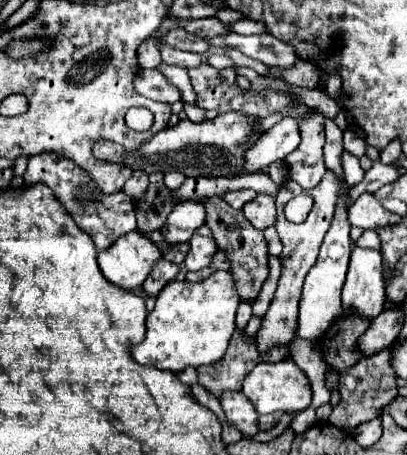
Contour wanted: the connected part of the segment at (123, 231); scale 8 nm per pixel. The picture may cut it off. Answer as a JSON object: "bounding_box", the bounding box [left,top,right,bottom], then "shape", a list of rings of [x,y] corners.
{"bounding_box":[23,153,137,251],"shape":[[[41,153],[29,159],[27,171],[23,173],[23,185],[31,187],[33,183],[45,183],[49,189],[55,191],[59,203],[67,209],[67,213],[73,217],[73,221],[93,239],[97,251],[103,251],[105,247],[111,247],[121,235],[127,235],[129,231],[137,229],[135,213],[133,213],[133,201],[123,193],[117,191],[113,195],[105,195],[103,191],[97,191],[89,175],[71,163],[71,159],[57,157],[53,153]]]}

